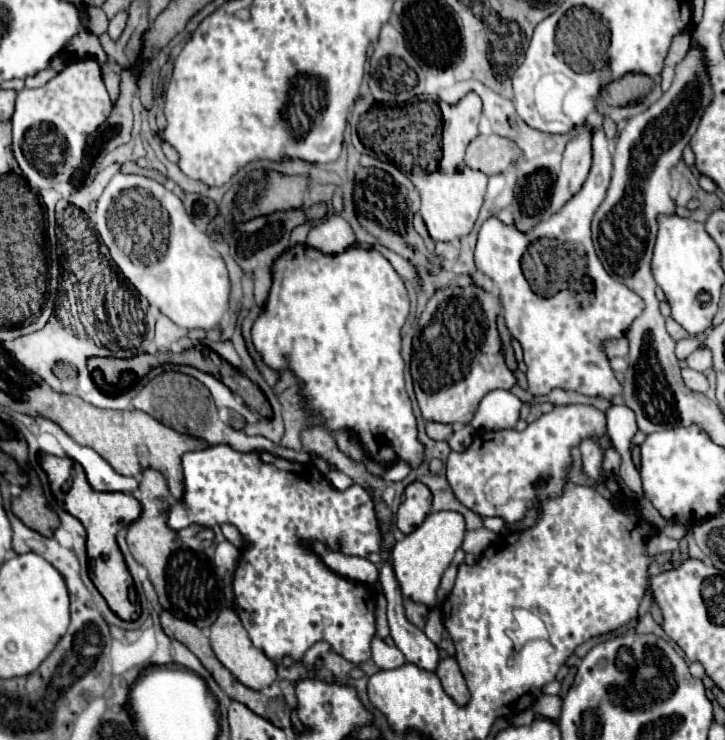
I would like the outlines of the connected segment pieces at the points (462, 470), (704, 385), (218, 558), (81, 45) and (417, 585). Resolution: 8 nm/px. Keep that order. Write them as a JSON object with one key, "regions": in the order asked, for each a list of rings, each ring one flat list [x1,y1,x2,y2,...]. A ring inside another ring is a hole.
{"regions":[[[559,405,551,413,541,415,537,421,527,425,525,431,481,431,475,435,469,449,463,453,451,451,447,461,447,479,455,491,455,497,481,517,499,515,505,523,517,523,525,513,535,507,537,499,555,497,565,485,565,473,569,465,569,451,577,447,585,437,599,437,605,433,605,413,593,405],[503,473,511,477,511,499,495,507,485,499,485,483,495,475]],[[683,369,683,381,685,381,685,385,687,385,689,389,693,389,693,391,705,393,705,391,709,389,707,377,705,377,703,373,699,373,699,371,693,371,693,369]],[[221,541,215,549,215,563,219,567,225,567,227,571,235,571,237,567,237,559,239,559,239,549,229,543,229,541]],[[83,27,79,31,79,35,75,35,71,39,71,43,67,45,67,51,73,55,73,57,95,57,101,65,107,61,107,55,97,39,97,35,93,35,87,27]],[[437,511,437,513,429,513,421,527,417,527,413,533,397,541,391,551,391,563,395,569,397,581,401,585,403,597,423,603,427,607,435,607,441,575,453,561,455,551,461,547,463,539,465,539,463,515,457,511]]]}

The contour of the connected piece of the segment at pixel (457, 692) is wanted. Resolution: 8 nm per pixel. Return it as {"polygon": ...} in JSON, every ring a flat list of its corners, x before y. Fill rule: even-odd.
{"polygon":[[445,657,439,667,437,667,437,677,445,689,445,693,459,705,459,707,465,707,469,703,469,689,467,689,467,683,459,671,459,665,453,657]]}

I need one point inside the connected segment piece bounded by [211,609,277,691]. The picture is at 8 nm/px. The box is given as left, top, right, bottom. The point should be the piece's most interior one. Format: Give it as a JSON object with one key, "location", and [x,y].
{"location":[232,646]}

